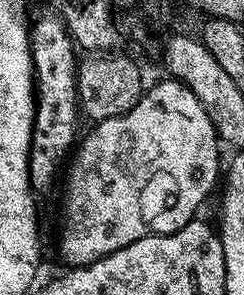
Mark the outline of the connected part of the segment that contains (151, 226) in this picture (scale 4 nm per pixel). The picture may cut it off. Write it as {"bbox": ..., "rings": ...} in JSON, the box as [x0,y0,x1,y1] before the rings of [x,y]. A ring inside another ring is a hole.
{"bbox":[61,79,222,267],"rings":[[[172,79],[164,80],[150,89],[148,86],[131,111],[96,122],[93,130],[80,138],[68,166],[69,182],[65,185],[61,257],[66,266],[84,267],[144,237],[179,231],[198,216],[197,208],[208,199],[216,185],[218,188],[222,169],[217,129],[211,119],[207,119],[203,103],[195,99],[186,85]]]}

